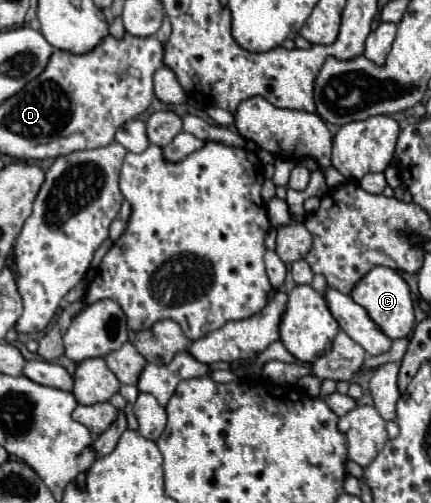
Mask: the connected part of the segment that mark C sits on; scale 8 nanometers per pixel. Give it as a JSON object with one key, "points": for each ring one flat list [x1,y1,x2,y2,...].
{"points":[[374,267,368,275,364,275,356,283,350,297,354,299,354,303,358,303,360,307,366,309,366,313,378,325,378,329,386,337,390,337,392,341,396,341,400,337,408,337,412,333,412,329,414,329,414,303,412,303,410,289,408,289,406,281,396,271,392,271,388,267]]}

